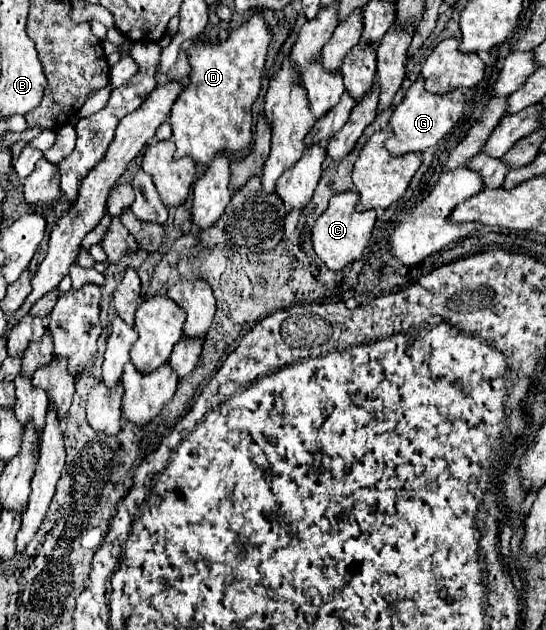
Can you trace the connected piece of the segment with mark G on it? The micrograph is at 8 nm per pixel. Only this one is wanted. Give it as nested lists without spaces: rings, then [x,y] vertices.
[[[419,75],[419,79],[407,89],[403,101],[393,109],[389,121],[389,129],[393,131],[393,137],[385,141],[385,149],[391,155],[403,155],[403,153],[421,153],[433,147],[457,125],[459,117],[463,115],[463,107],[465,107],[465,99],[461,91],[449,91],[443,95],[429,93]]]

